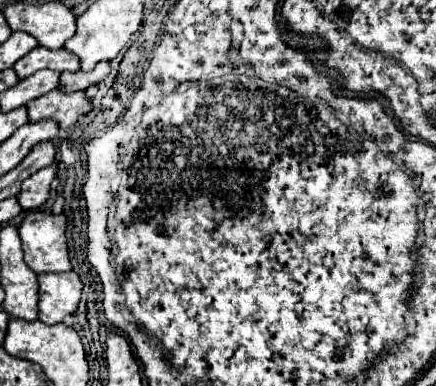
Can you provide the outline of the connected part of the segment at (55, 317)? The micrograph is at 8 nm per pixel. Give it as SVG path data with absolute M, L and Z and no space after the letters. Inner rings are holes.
M74 270L60 274L40 274L38 280L40 280L38 320L42 320L44 324L60 324L64 316L76 312L82 292L82 280Z

